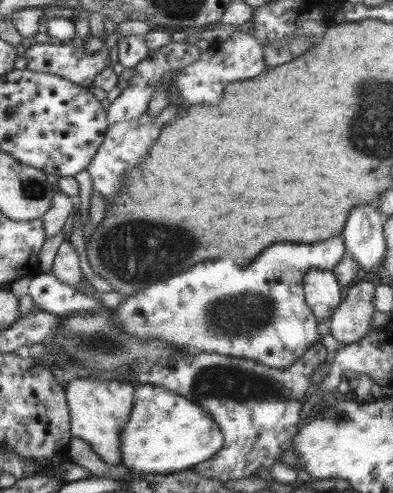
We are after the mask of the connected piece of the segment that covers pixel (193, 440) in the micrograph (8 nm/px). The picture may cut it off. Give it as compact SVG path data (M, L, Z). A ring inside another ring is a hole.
M161 386L135 387L134 411L123 429L123 465L143 474L171 474L214 458L222 450L222 430L194 401Z

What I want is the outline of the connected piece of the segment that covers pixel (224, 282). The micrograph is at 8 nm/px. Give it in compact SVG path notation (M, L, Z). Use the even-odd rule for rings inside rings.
M339 236L317 244L273 244L271 248L265 248L265 256L259 254L241 272L237 268L237 274L235 268L225 266L223 260L199 262L187 272L171 276L171 280L162 280L128 296L119 307L113 309L113 320L121 332L131 332L131 336L137 336L139 340L163 340L181 348L183 353L222 353L223 356L257 361L270 368L286 368L294 364L297 358L302 358L317 342L314 313L303 302L302 280L311 269L331 271L341 261L344 252L345 244Z

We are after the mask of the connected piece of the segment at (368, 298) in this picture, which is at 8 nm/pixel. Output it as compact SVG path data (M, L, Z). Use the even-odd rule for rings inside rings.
M362 280L346 289L345 298L330 316L328 333L338 344L357 342L371 328L374 289L371 282Z

